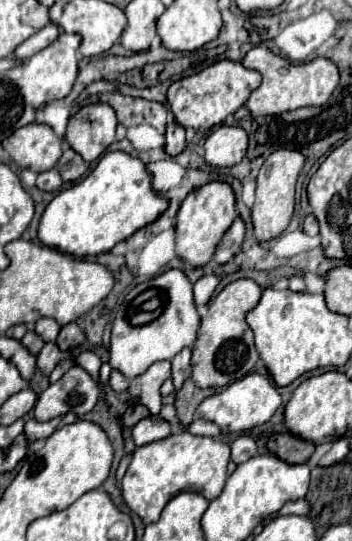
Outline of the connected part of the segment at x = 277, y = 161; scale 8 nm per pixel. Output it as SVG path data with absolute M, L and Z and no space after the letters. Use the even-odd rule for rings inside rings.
M279 149L271 153L261 165L261 171L257 175L257 199L251 209L255 237L259 241L275 239L289 227L295 209L295 183L303 165L305 165L305 157L299 155L299 151L287 151L287 149Z

